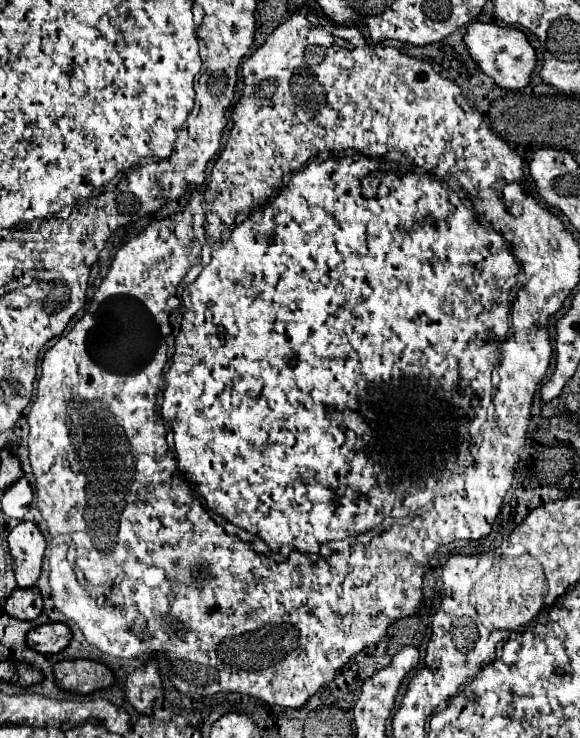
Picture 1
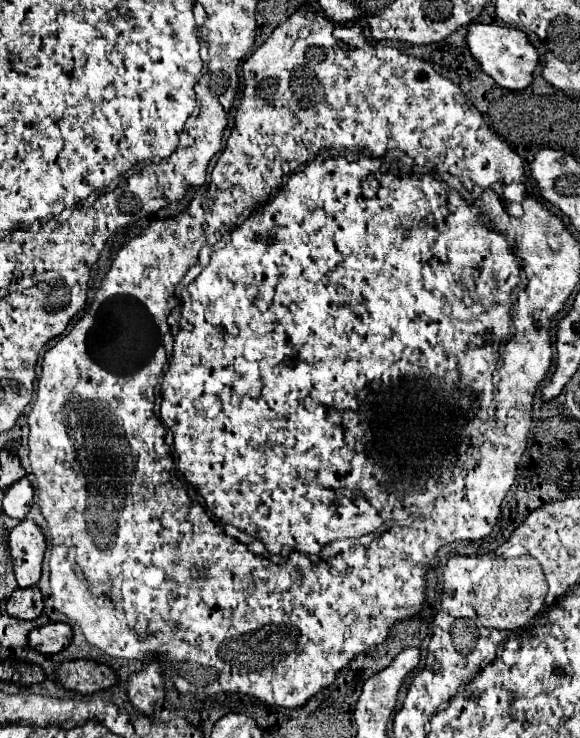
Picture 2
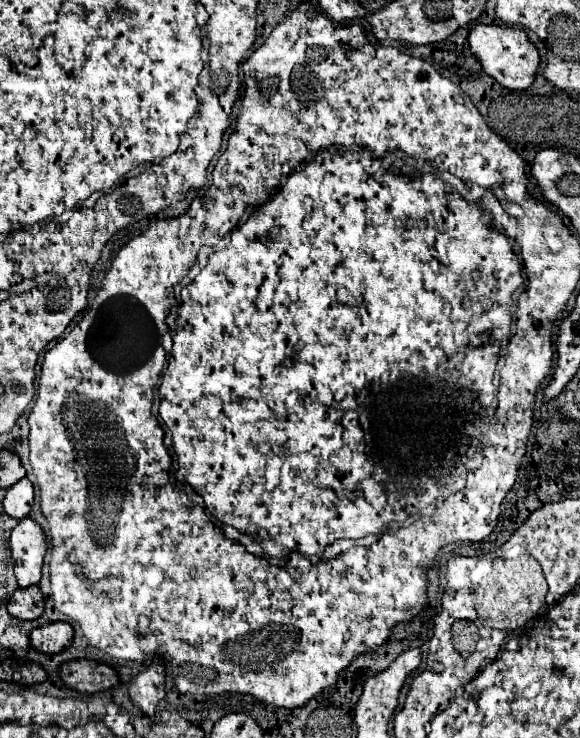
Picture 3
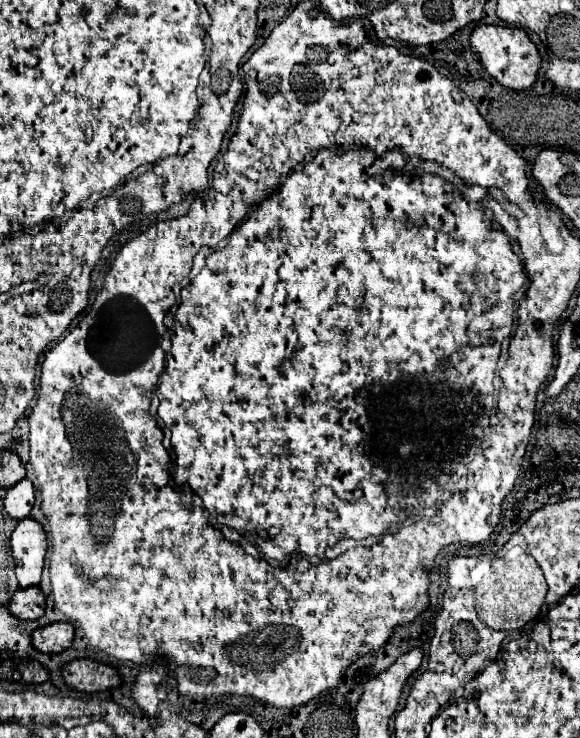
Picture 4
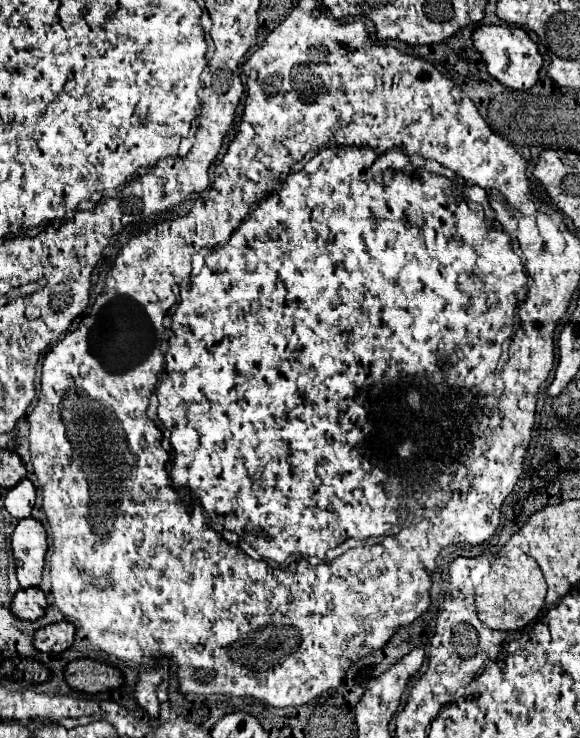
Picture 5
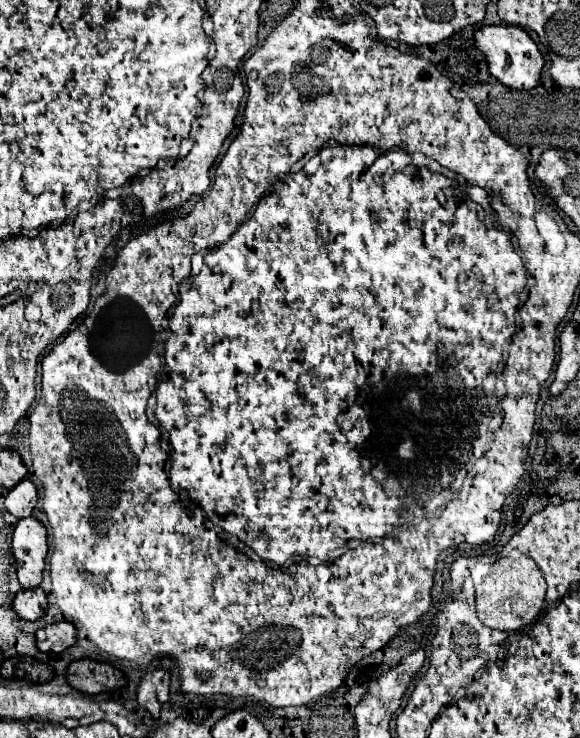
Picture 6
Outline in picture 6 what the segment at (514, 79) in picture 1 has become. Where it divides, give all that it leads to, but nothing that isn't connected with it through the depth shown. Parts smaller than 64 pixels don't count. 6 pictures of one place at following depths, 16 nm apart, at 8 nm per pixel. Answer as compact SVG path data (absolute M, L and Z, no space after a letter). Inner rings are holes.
M480 26L474 32L474 46L484 54L490 74L508 88L530 90L540 82L544 58L534 40L518 26Z

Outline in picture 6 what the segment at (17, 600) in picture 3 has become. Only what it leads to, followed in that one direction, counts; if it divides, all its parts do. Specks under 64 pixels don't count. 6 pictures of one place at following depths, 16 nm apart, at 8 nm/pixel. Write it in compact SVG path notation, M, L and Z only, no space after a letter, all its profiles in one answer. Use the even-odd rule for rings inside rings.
M42 588L20 590L12 602L12 610L24 620L38 620L46 612L46 594Z

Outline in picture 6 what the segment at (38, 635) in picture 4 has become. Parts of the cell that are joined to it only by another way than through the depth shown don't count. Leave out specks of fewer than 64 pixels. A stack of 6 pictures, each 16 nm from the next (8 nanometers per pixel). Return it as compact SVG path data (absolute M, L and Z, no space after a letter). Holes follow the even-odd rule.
M56 622L36 632L36 648L42 652L64 652L74 644L76 628L72 622Z

